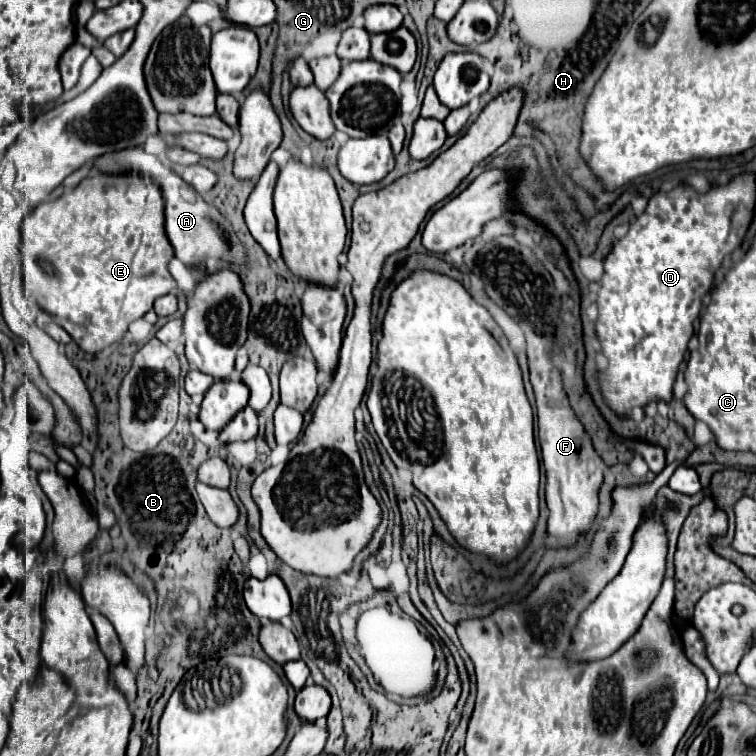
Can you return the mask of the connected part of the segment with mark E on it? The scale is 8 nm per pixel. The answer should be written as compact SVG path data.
M99 174L85 178L61 198L39 204L23 222L21 266L25 296L33 298L41 310L55 316L81 350L91 354L101 352L121 340L127 326L145 316L159 296L177 290L177 282L167 270L173 248L167 242L163 224L163 198L151 180L139 180L139 176L119 180L119 176Z

